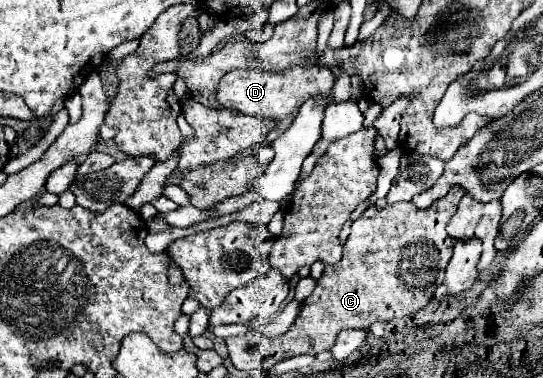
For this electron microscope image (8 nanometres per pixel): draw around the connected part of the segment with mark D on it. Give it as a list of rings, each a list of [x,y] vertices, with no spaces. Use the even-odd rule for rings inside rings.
[[[299,66],[291,68],[285,74],[273,74],[273,72],[261,72],[255,70],[233,70],[227,72],[217,90],[217,102],[227,108],[237,108],[241,114],[251,114],[265,118],[275,124],[283,124],[291,118],[295,118],[297,108],[307,102],[309,98],[317,96],[333,96],[333,72],[327,66]]]

